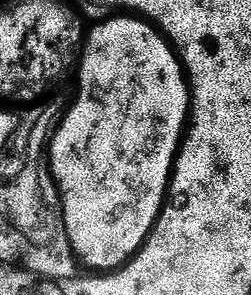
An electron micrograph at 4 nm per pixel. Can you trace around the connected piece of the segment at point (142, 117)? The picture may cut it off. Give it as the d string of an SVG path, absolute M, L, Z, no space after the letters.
M116 19L116 23L104 23L96 35L92 35L92 43L88 43L88 56L84 58L84 91L80 91L80 103L72 110L72 115L54 137L55 169L58 173L58 185L64 187L64 196L60 206L62 214L68 218L68 231L72 235L72 243L76 243L76 252L92 267L112 267L120 263L144 239L144 231L148 231L148 223L152 223L152 215L156 215L156 207L160 207L160 191L164 191L164 175L168 175L168 159L172 159L172 147L176 147L176 135L180 135L180 119L184 119L184 83L180 79L180 67L176 67L176 59L168 55L168 47L144 27L144 23L132 23L132 19Z

